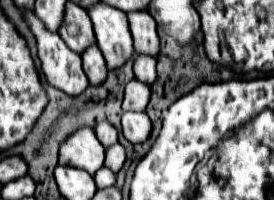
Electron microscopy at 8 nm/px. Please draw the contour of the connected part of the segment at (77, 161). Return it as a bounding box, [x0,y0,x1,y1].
[60,127,104,173]

